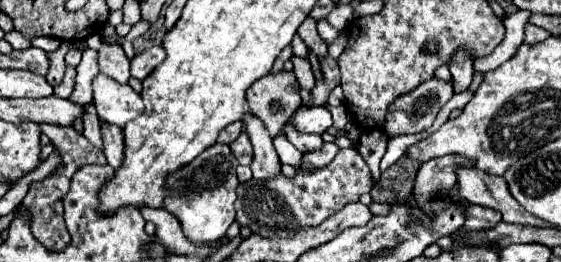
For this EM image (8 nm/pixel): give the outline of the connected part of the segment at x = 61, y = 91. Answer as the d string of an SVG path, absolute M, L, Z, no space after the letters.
M66 67L64 81L62 81L58 87L54 87L56 97L64 97L64 99L70 97L70 93L72 93L72 89L74 89L74 75L76 75L76 71L74 71L72 67Z

